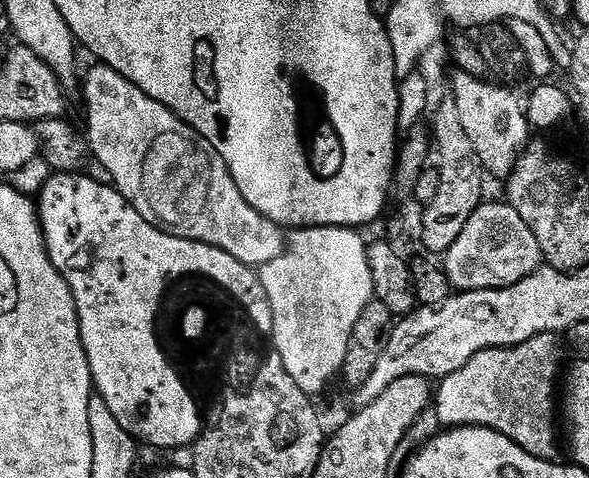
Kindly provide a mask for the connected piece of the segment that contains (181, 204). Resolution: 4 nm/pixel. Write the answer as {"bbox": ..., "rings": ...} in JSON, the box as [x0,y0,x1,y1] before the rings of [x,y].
{"bbox":[82,64,283,268],"rings":[[[94,64],[86,74],[82,94],[86,97],[84,137],[89,143],[89,153],[93,160],[95,158],[110,173],[109,181],[113,189],[121,192],[128,204],[132,204],[132,208],[136,208],[136,212],[140,212],[140,216],[148,220],[148,224],[177,238],[212,244],[228,252],[228,256],[236,256],[236,260],[255,268],[267,266],[276,256],[282,254],[283,227],[260,216],[260,212],[256,212],[252,204],[244,200],[220,152],[209,146],[184,120],[177,118],[164,104],[152,100],[152,96],[140,92],[136,84],[120,76],[120,72],[110,66]]]}

